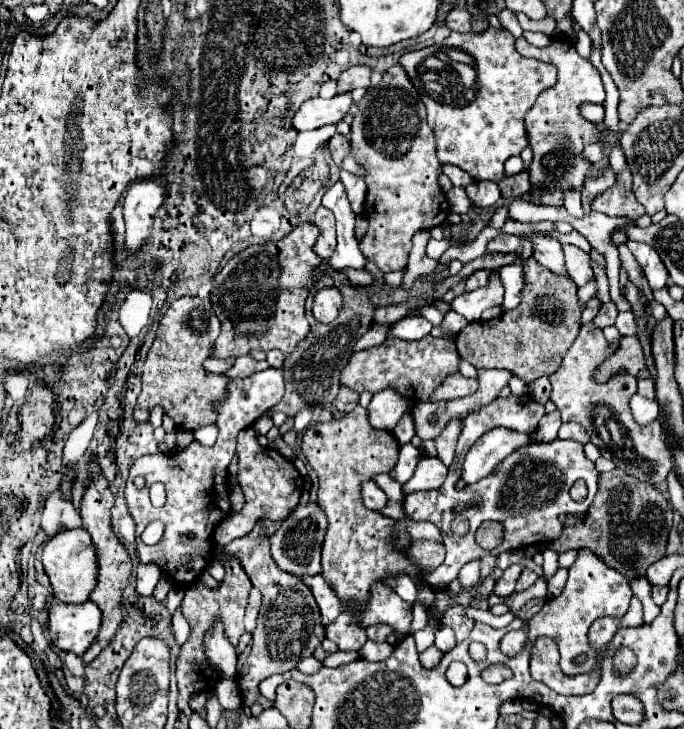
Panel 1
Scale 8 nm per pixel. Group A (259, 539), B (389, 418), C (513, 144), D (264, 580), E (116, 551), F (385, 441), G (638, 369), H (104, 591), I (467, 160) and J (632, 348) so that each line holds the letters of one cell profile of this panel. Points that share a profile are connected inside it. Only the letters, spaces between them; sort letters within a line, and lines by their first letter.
A D
B
C I
E H
F
G J

